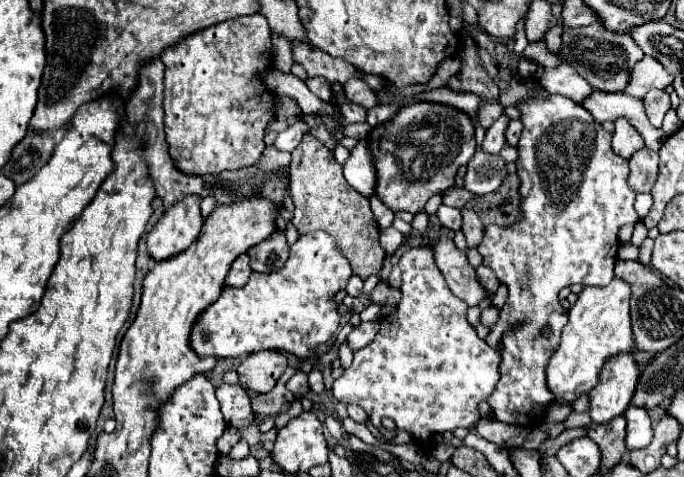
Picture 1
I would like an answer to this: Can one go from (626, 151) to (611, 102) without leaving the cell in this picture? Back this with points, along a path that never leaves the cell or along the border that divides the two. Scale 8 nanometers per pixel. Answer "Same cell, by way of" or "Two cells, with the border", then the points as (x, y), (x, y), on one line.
Two cells, with the border (615, 122), (620, 117), (626, 117), (643, 137), (645, 146)

